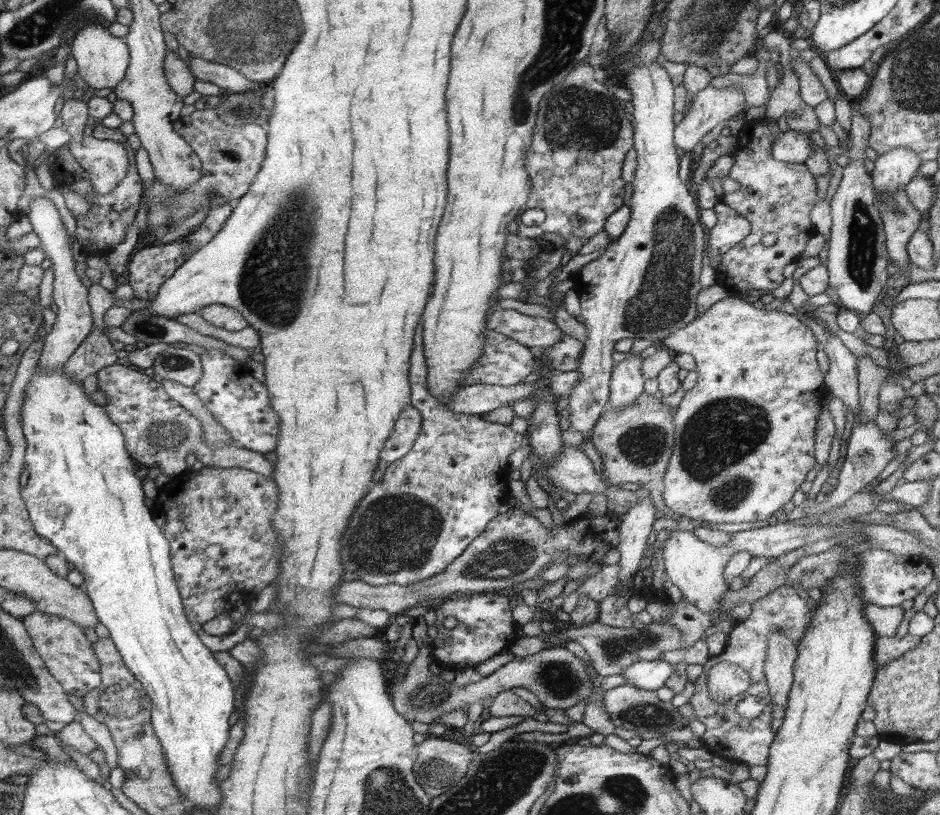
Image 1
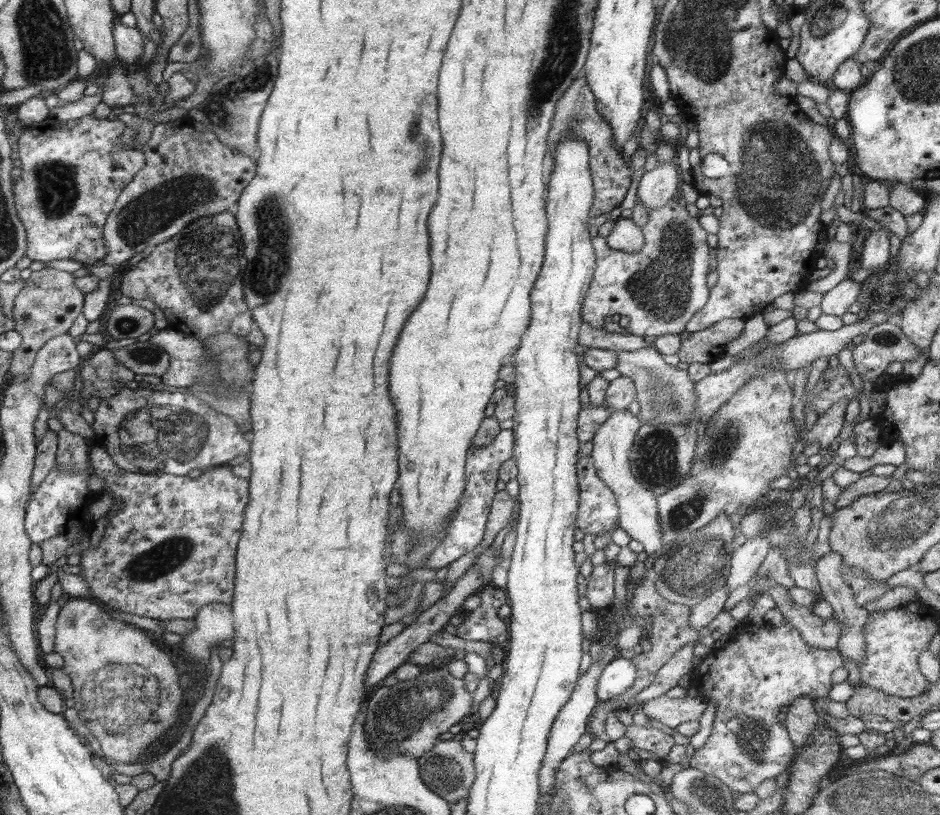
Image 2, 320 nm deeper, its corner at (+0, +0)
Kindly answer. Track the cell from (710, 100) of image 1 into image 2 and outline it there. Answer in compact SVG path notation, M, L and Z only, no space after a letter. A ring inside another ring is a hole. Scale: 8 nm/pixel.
M676 160L658 163L658 167L643 174L637 189L637 197L647 211L660 209L680 195L682 174Z

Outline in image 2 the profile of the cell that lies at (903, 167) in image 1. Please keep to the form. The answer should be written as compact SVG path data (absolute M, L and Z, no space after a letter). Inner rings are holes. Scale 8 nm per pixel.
M882 224L880 226L882 228L874 229L864 242L861 268L880 271L886 263L892 260L890 255L890 231Z

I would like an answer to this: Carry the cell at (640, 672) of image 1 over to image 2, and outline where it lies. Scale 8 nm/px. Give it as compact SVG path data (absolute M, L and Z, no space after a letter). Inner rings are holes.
M618 656L602 669L596 683L596 697L608 701L624 694L631 687L636 673L637 668L630 659Z

